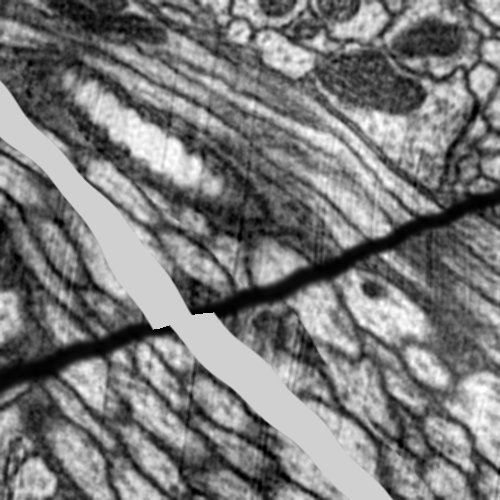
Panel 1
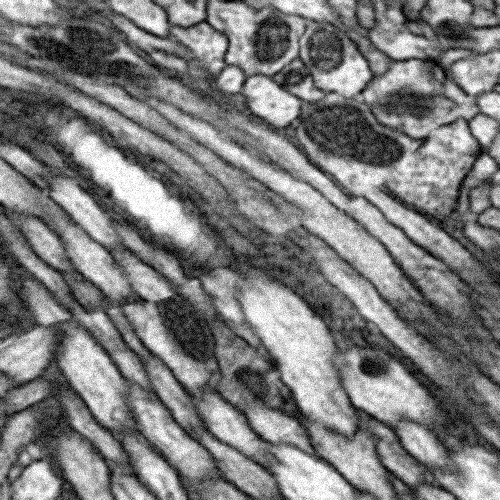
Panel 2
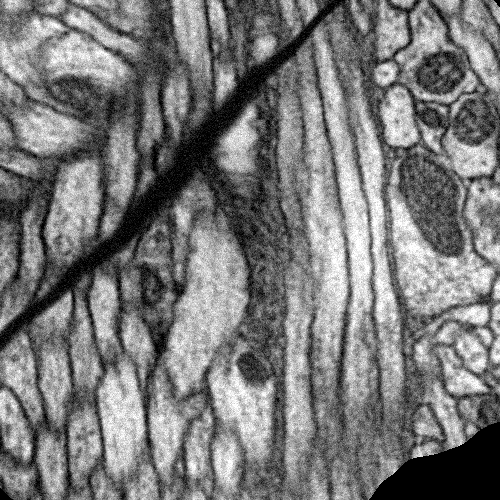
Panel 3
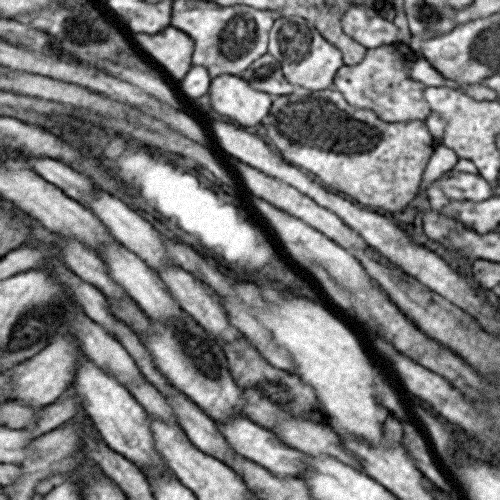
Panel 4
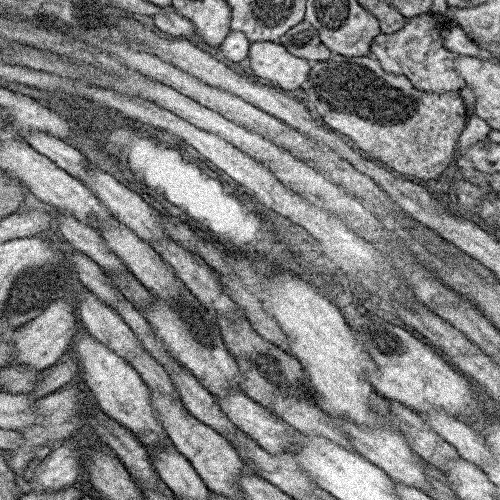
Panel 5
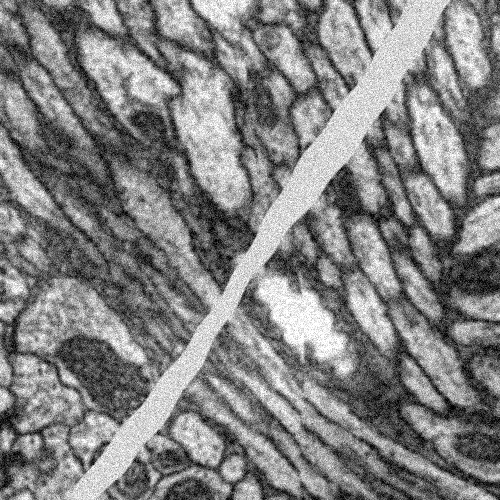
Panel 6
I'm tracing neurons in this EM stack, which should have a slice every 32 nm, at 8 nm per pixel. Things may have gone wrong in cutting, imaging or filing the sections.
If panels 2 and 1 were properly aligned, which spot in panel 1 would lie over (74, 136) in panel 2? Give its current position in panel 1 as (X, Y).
(90, 95)

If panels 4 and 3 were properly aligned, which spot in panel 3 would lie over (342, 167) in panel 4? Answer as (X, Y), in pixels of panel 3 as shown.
(411, 242)

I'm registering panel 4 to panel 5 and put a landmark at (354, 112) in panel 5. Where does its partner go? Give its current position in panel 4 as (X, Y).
(316, 145)

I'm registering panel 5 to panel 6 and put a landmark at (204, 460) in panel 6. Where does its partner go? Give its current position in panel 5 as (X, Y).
(266, 47)

